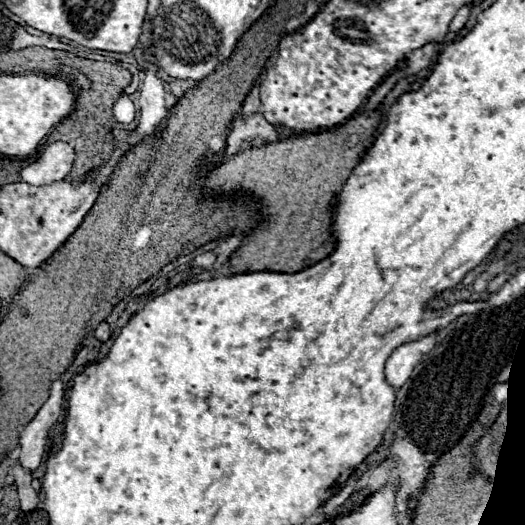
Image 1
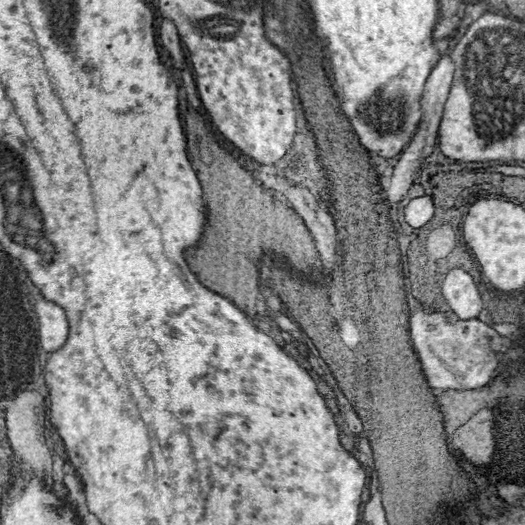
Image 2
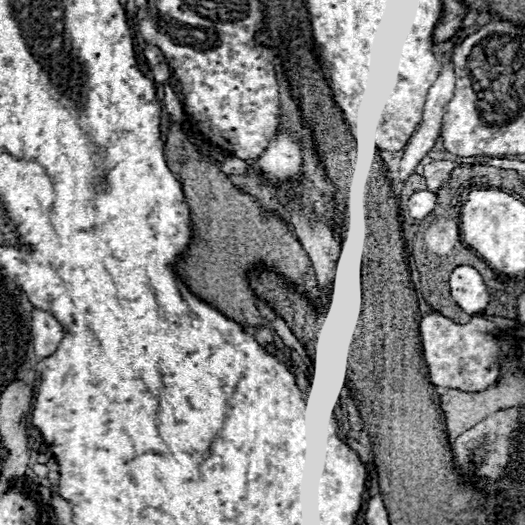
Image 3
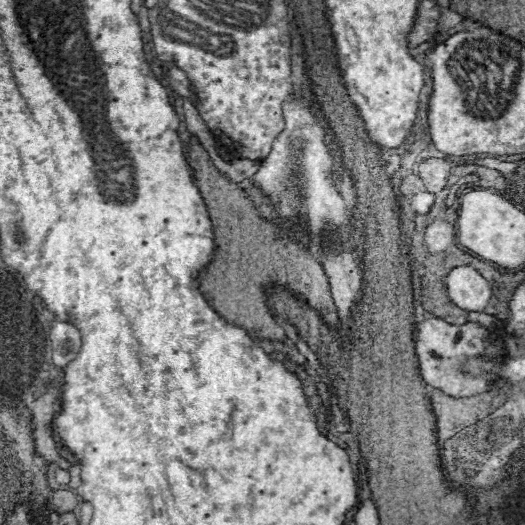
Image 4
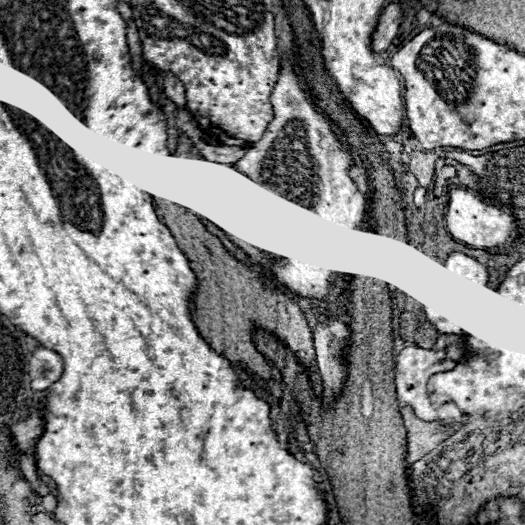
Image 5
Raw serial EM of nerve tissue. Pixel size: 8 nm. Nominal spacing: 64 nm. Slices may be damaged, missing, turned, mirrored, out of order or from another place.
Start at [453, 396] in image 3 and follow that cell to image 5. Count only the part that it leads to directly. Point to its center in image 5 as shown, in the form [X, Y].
[423, 436]

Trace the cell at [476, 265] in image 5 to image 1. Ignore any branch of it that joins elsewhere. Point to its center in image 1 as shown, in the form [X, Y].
[54, 161]

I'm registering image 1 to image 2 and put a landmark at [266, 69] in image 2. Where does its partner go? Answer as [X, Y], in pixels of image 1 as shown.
[297, 50]

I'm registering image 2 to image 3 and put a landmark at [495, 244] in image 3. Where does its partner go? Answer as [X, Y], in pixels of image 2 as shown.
[494, 252]

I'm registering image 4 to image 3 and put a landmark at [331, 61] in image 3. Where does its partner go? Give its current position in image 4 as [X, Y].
[344, 63]

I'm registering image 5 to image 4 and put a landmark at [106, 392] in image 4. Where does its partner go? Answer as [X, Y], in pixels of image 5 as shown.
[81, 414]

